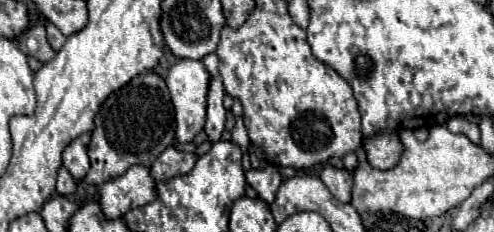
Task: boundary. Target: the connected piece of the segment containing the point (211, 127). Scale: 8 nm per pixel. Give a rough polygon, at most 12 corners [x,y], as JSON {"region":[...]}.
{"region":[[207,54],[209,72],[205,132],[211,142],[225,128],[225,88],[217,54]]}

